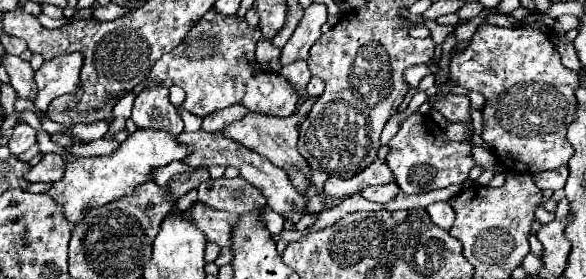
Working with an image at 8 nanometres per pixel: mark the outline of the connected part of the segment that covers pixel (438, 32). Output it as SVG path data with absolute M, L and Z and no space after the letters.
M426 19L422 24L429 28L431 36L434 37L436 46L441 45L448 34L455 30L455 27L453 26L441 26L431 19Z

